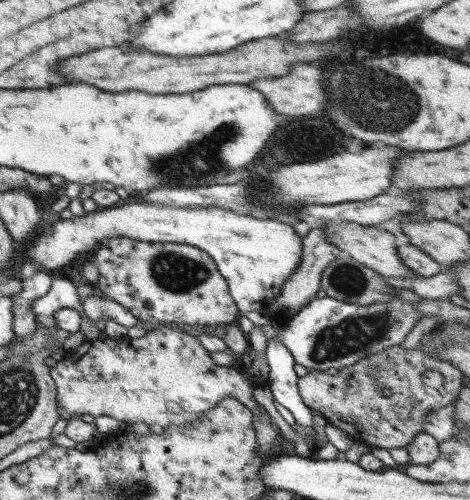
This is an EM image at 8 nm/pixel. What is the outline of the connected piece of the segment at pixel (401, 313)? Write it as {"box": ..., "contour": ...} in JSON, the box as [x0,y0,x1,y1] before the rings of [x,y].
{"box":[261,288,422,374],"contour":[[[407,288],[399,289],[394,294],[394,299],[370,305],[354,305],[327,296],[313,298],[297,315],[289,318],[285,329],[277,331],[271,325],[261,328],[269,339],[279,337],[297,364],[320,374],[328,368],[351,366],[386,348],[402,345],[405,337],[422,318],[414,307],[420,300],[421,296]]]}

